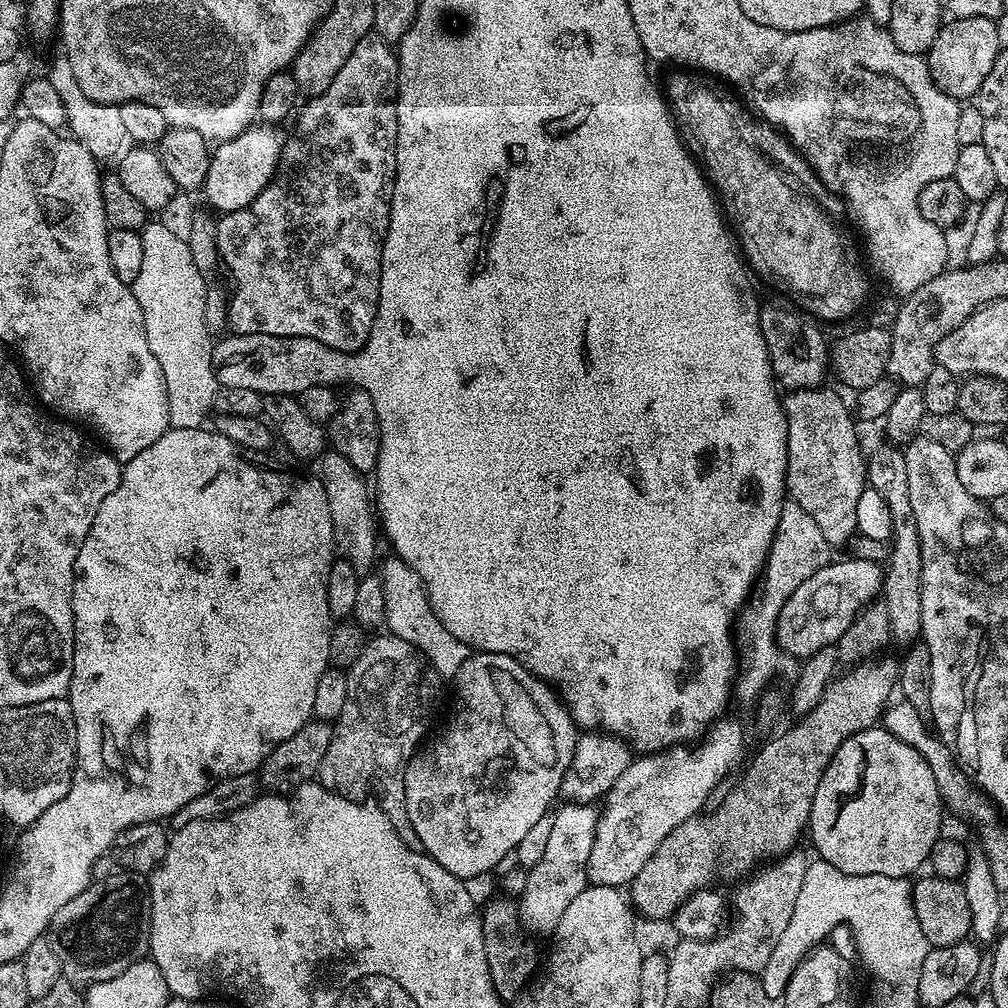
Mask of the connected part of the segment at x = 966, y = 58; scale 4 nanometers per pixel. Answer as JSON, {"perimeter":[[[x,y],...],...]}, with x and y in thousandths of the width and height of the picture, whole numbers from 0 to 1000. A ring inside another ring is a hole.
{"perimeter":[[[973,16],[941,19],[934,27],[931,38],[927,38],[925,47],[919,53],[925,80],[934,91],[944,95],[949,101],[960,101],[967,96],[974,81],[978,81],[978,73],[982,73],[982,65],[986,65],[986,58],[994,47],[992,32],[988,27],[989,21]]]}

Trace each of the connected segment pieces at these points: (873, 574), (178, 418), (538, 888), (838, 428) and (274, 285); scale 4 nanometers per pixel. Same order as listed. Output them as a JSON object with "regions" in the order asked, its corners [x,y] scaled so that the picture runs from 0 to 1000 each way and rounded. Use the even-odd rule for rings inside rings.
{"regions":[[[[842,554],[842,556],[833,556],[818,561],[812,565],[810,569],[804,570],[796,581],[784,590],[779,601],[770,615],[770,636],[778,647],[791,653],[797,653],[808,649],[816,643],[824,643],[839,629],[839,625],[847,617],[847,613],[859,600],[866,598],[875,587],[875,563],[869,561],[868,555],[851,556]]],[[[148,220],[143,223],[139,235],[141,268],[137,268],[137,276],[133,276],[129,285],[133,296],[137,296],[137,304],[141,304],[145,339],[153,355],[157,355],[157,363],[161,363],[161,375],[165,379],[167,396],[167,420],[172,425],[201,425],[204,421],[202,412],[211,408],[210,400],[216,384],[216,369],[210,359],[212,337],[207,330],[202,311],[208,297],[206,286],[202,283],[204,274],[192,260],[187,239],[180,231],[178,234],[163,222]]],[[[560,796],[557,799],[550,806],[550,820],[542,838],[542,847],[538,855],[534,855],[534,859],[523,862],[524,878],[514,891],[519,916],[529,926],[551,926],[554,915],[558,915],[558,906],[562,904],[562,899],[565,899],[565,895],[569,895],[569,891],[573,891],[573,887],[577,887],[577,883],[584,878],[585,839],[589,839],[595,806],[587,798]]],[[[821,383],[783,388],[776,404],[782,420],[781,491],[812,518],[819,538],[831,546],[850,531],[851,494],[859,483],[859,452],[853,449],[850,418],[841,410],[836,395]]],[[[366,34],[355,42],[355,46],[351,46],[351,50],[347,54],[347,58],[343,58],[343,62],[339,62],[339,69],[335,69],[335,73],[331,73],[331,81],[327,81],[327,85],[322,91],[311,94],[310,99],[298,111],[298,116],[294,119],[294,128],[282,140],[282,146],[278,148],[278,161],[274,164],[274,171],[270,175],[269,181],[260,188],[260,192],[256,192],[256,196],[252,196],[252,200],[248,200],[248,204],[244,204],[240,208],[232,208],[231,210],[223,210],[214,218],[214,252],[217,261],[222,262],[224,269],[230,273],[230,295],[224,298],[224,321],[233,332],[243,333],[244,331],[268,331],[271,335],[293,335],[298,339],[319,339],[322,347],[328,347],[333,351],[352,351],[357,348],[357,344],[365,337],[365,332],[369,326],[369,320],[373,314],[373,305],[377,299],[377,273],[379,272],[379,248],[381,247],[381,237],[385,231],[387,224],[387,212],[389,211],[389,193],[391,192],[391,181],[393,180],[393,134],[395,133],[395,121],[393,120],[393,57],[394,53],[387,49],[386,41],[378,40],[372,35]]]]}

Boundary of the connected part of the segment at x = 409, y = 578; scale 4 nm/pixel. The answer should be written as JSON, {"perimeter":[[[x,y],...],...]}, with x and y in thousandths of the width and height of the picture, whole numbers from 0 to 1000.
{"perimeter":[[[392,550],[385,552],[378,565],[375,565],[377,575],[380,577],[381,619],[384,626],[416,644],[423,656],[439,674],[451,673],[454,665],[458,665],[458,661],[465,653],[464,640],[450,633],[431,610],[430,603],[426,599],[425,587],[415,573],[414,567],[397,552]]]}

